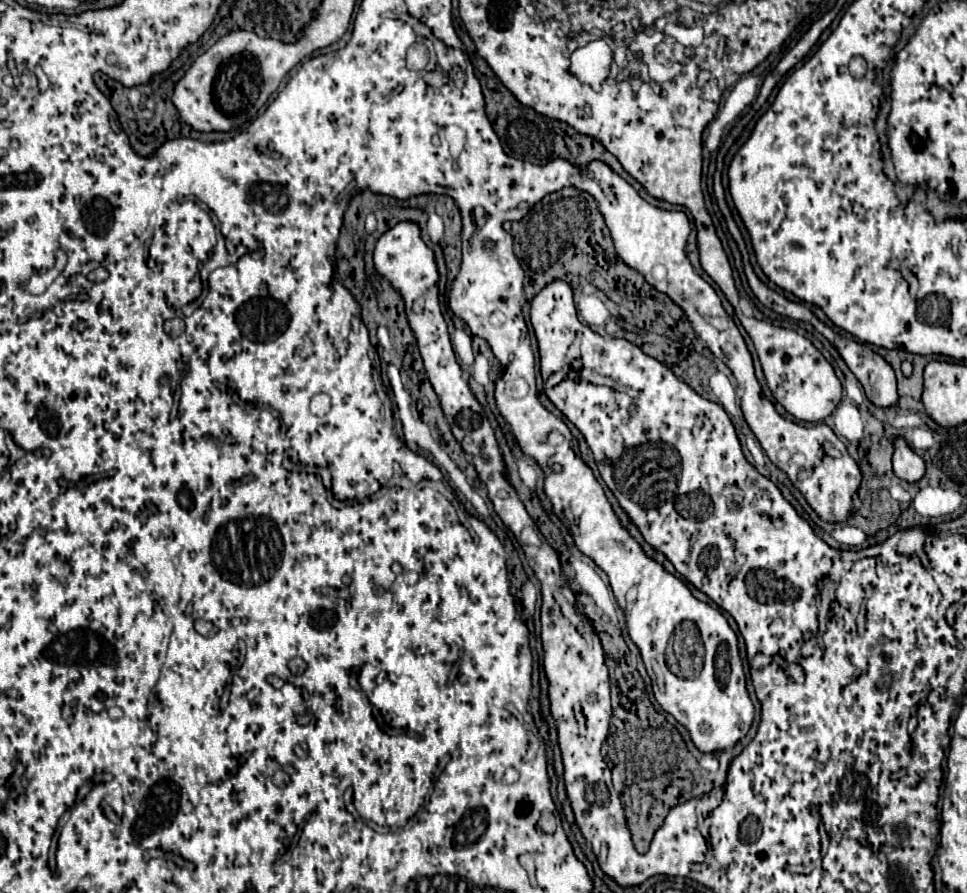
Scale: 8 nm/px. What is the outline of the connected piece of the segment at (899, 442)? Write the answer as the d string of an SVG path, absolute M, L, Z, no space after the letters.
M894 437L892 445L894 445L894 453L892 453L894 475L904 479L904 481L922 479L924 477L924 461L922 461L922 457L916 455L902 437Z

